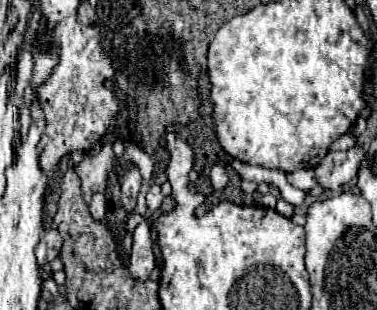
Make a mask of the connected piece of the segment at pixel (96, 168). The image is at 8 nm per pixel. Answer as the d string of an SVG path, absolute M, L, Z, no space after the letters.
M103 145L97 155L89 155L75 165L75 171L83 183L83 197L87 203L91 201L91 195L95 191L105 191L107 175L113 169L113 161L115 155L111 151L111 145Z

